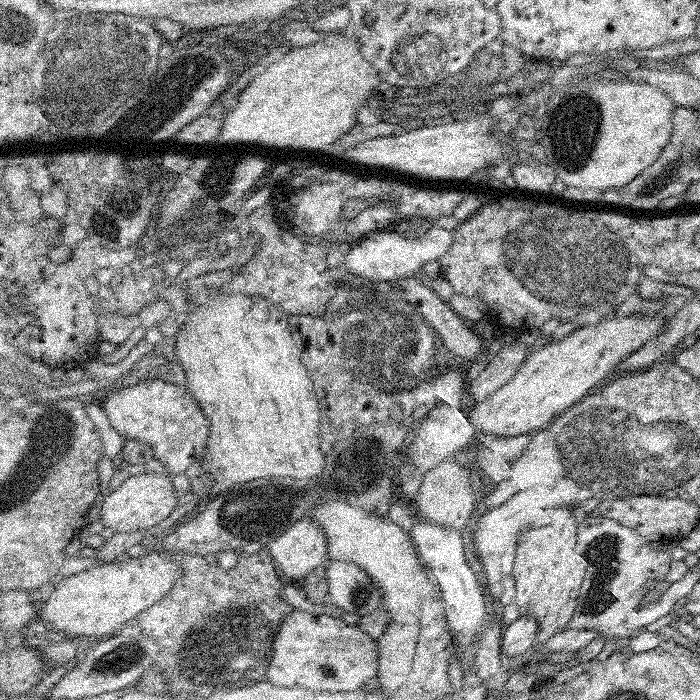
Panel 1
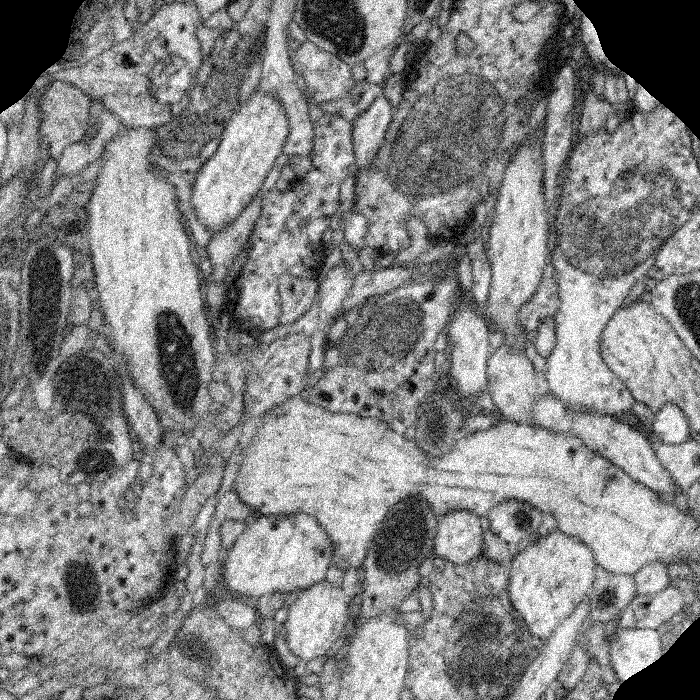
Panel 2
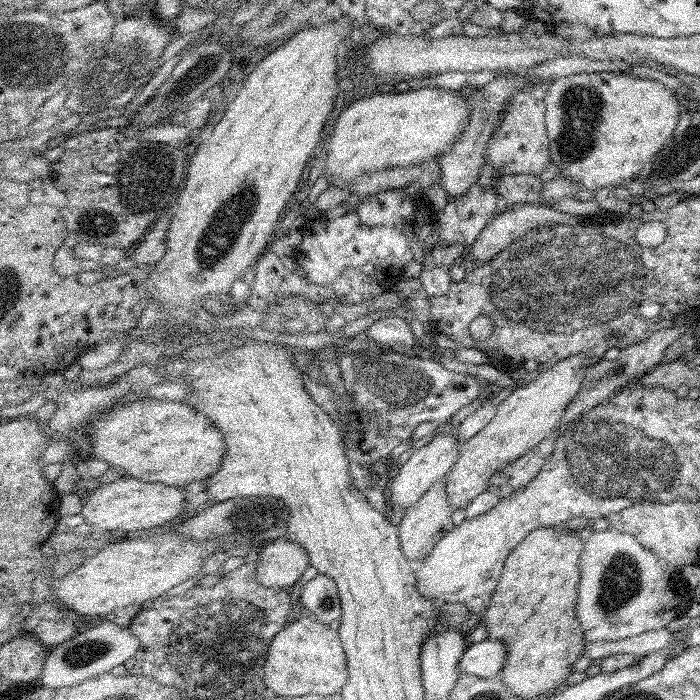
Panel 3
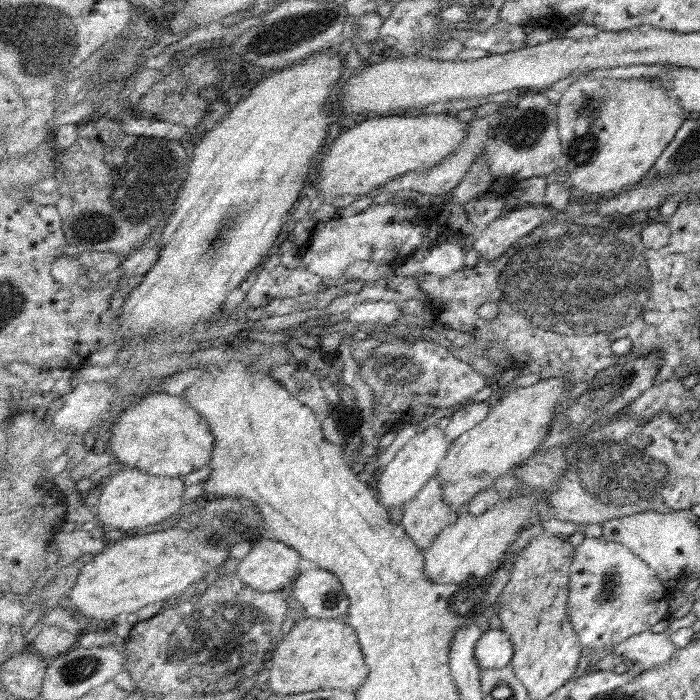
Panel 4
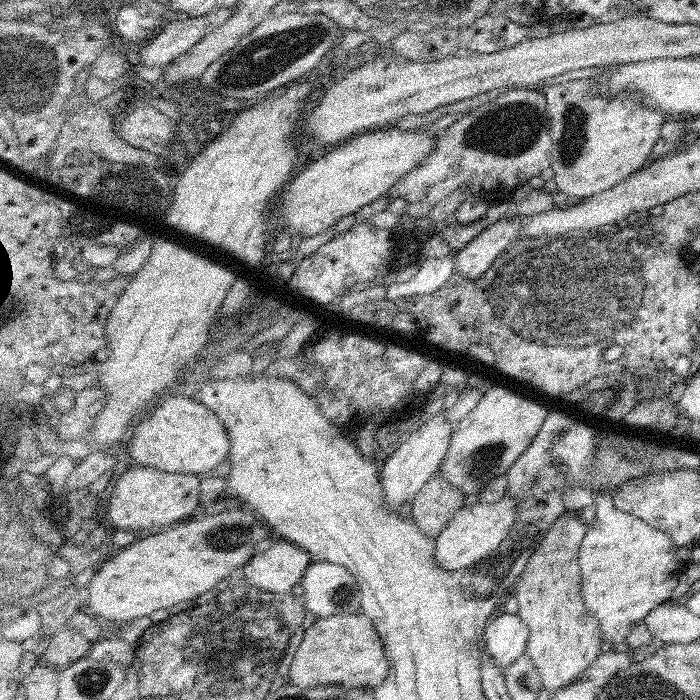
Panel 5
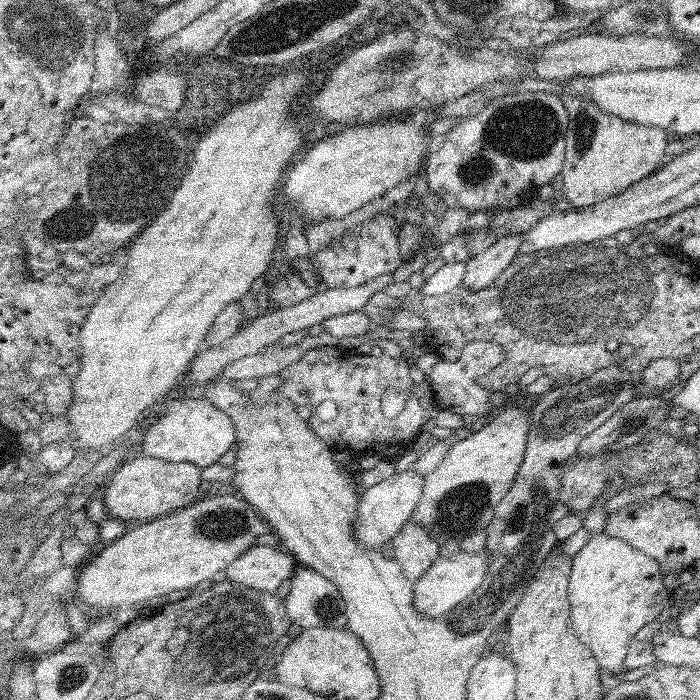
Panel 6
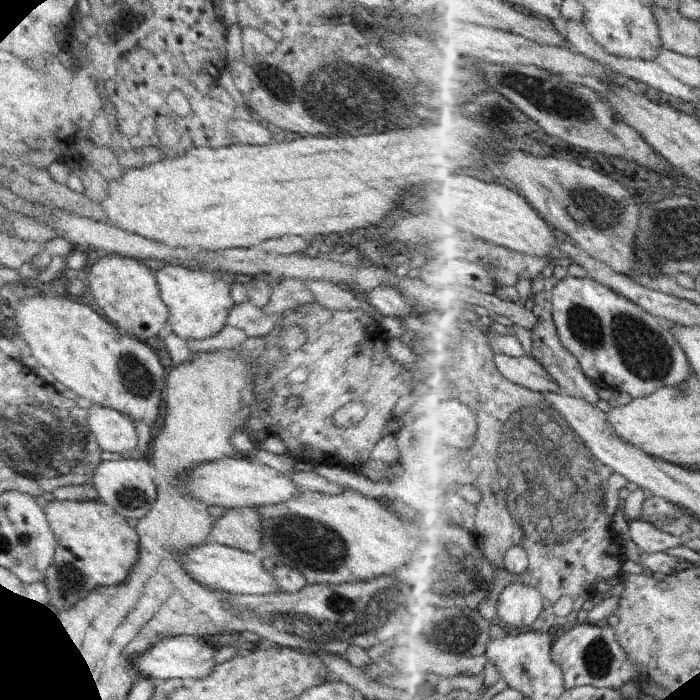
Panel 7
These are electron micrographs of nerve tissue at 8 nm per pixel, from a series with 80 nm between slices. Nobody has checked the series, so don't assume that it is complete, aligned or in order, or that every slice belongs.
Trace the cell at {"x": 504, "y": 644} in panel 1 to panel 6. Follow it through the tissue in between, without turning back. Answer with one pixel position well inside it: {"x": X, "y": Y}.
{"x": 492, "y": 685}

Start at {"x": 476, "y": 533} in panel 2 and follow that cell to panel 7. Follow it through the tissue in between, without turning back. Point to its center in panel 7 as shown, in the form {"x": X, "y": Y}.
{"x": 115, "y": 433}

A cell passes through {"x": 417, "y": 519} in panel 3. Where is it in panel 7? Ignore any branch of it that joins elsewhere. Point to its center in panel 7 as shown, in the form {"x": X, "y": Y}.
{"x": 240, "y": 530}

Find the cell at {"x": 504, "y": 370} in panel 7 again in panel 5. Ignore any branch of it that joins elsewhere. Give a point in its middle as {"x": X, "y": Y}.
{"x": 476, "y": 259}

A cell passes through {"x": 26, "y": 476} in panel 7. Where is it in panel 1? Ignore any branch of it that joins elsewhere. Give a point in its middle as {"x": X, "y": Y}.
{"x": 218, "y": 627}

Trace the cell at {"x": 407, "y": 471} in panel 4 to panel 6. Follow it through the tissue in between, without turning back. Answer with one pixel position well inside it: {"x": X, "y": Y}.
{"x": 383, "y": 510}

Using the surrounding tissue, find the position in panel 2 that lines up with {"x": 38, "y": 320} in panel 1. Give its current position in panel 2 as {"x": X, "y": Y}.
{"x": 109, "y": 579}

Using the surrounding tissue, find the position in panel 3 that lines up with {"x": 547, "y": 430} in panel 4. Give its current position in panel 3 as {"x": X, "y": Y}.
{"x": 546, "y": 427}

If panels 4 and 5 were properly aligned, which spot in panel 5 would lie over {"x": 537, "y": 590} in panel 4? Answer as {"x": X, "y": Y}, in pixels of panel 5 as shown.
{"x": 553, "y": 567}

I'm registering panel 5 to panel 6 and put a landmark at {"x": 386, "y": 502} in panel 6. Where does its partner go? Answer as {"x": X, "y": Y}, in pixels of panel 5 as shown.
{"x": 402, "y": 474}

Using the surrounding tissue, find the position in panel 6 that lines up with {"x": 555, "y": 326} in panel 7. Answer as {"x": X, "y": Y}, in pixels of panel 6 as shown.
{"x": 464, "y": 208}

